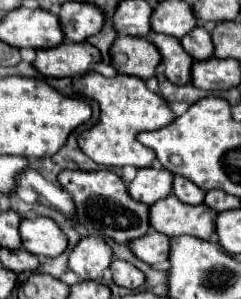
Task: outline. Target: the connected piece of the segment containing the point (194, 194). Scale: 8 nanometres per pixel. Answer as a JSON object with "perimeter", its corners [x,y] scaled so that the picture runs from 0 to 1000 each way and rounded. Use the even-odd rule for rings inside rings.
{"perimeter":[[[726,592],[726,605],[718,605],[718,645],[751,672],[768,672],[784,686],[826,686],[851,666],[851,639],[817,632],[817,619],[801,619],[793,605],[768,605],[768,592]]]}

